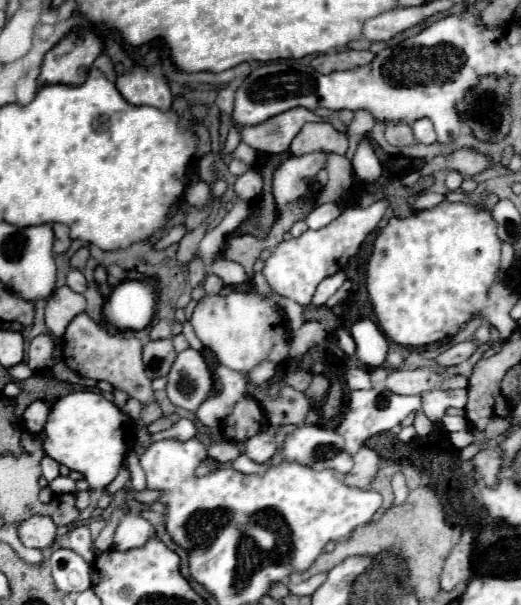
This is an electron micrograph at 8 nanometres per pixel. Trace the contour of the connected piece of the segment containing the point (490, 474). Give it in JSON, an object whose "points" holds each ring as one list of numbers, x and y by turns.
{"points":[[496,448,484,450,478,456,472,458,472,464,476,468,478,482,484,482,486,486,494,488,498,484,498,470,500,470,500,452]]}

